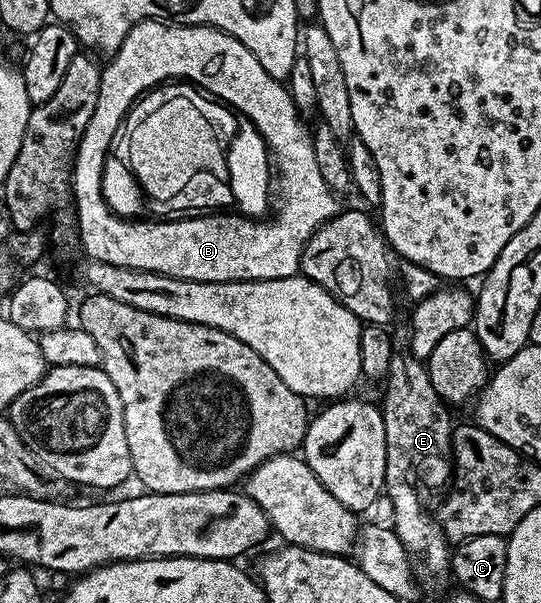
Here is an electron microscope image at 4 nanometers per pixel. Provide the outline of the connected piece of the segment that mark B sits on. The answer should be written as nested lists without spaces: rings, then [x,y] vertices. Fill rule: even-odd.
[[[143,20],[140,24],[135,24],[133,30],[129,30],[129,34],[125,38],[125,42],[110,57],[111,65],[103,68],[103,77],[101,78],[101,90],[99,91],[99,101],[97,106],[93,106],[93,118],[89,118],[89,126],[85,126],[85,130],[79,139],[79,149],[75,152],[75,166],[71,173],[71,191],[73,193],[73,215],[77,225],[77,240],[88,253],[90,259],[100,260],[101,262],[109,262],[113,266],[125,266],[126,268],[136,268],[137,270],[149,270],[150,272],[160,272],[166,276],[176,276],[182,280],[196,280],[197,282],[233,282],[234,280],[272,280],[273,278],[289,278],[296,275],[300,271],[299,263],[301,262],[301,254],[303,247],[309,242],[309,238],[316,230],[327,220],[332,220],[338,216],[341,211],[339,205],[340,197],[332,192],[329,186],[325,186],[324,180],[321,178],[321,169],[317,166],[317,158],[313,158],[313,142],[311,141],[311,132],[306,128],[299,119],[301,113],[295,107],[293,98],[291,97],[288,85],[286,83],[273,79],[269,74],[265,74],[265,66],[261,66],[261,62],[252,52],[245,46],[241,46],[241,42],[237,42],[237,38],[233,38],[228,32],[220,32],[218,28],[208,28],[206,26],[184,26],[178,22],[164,22],[162,20]],[[172,78],[178,78],[183,82],[190,82],[198,86],[202,91],[211,93],[212,96],[223,101],[224,104],[231,105],[237,112],[244,114],[255,114],[251,112],[259,112],[258,119],[261,121],[261,131],[263,139],[267,141],[268,149],[272,153],[283,152],[283,220],[275,220],[272,224],[262,224],[264,221],[259,218],[248,218],[242,214],[195,214],[190,218],[167,218],[162,222],[128,222],[124,217],[116,216],[112,212],[111,207],[105,202],[103,197],[103,171],[105,170],[105,162],[107,155],[111,149],[111,143],[115,141],[119,134],[120,127],[131,110],[132,104],[136,103],[148,90],[170,81]]]

